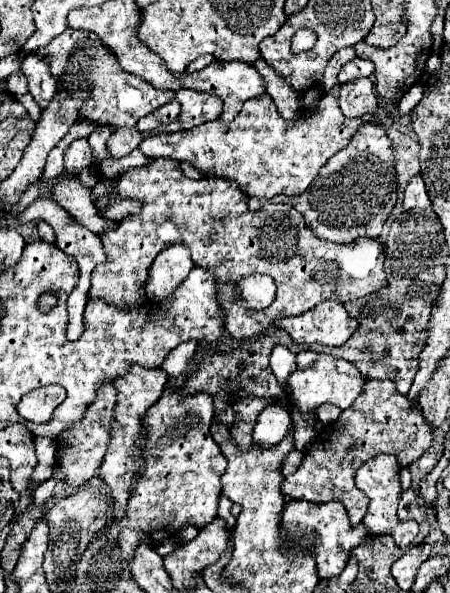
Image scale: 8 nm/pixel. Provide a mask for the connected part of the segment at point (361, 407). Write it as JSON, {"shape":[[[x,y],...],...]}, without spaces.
{"shape":[[[369,379],[353,405],[341,411],[335,423],[323,427],[323,433],[315,437],[297,473],[285,477],[281,489],[289,499],[305,499],[311,503],[339,501],[347,509],[351,525],[359,525],[369,499],[355,489],[353,477],[357,467],[377,453],[395,453],[401,467],[407,467],[433,445],[433,431],[433,425],[421,415],[421,405],[411,403],[407,395],[397,393],[393,381]]]}

